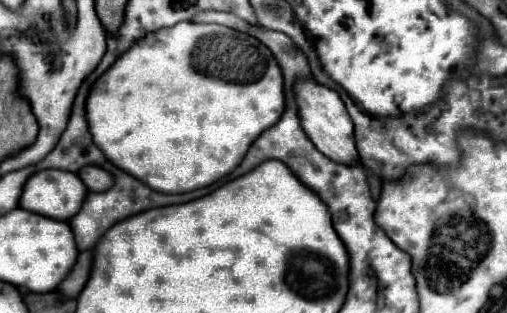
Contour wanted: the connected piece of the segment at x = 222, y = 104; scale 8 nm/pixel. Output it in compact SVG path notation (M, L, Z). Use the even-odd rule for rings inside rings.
M179 22L171 28L163 28L163 30L157 30L155 34L147 34L145 38L135 42L135 46L131 46L131 50L123 52L115 60L115 66L111 66L111 70L105 70L101 74L101 78L95 80L95 84L91 86L89 96L87 96L87 124L91 126L91 136L93 136L95 146L99 146L103 150L103 154L107 154L109 162L119 166L121 170L127 170L129 174L135 174L135 178L139 178L139 182L151 186L151 190L159 190L165 194L181 194L181 192L189 192L189 190L213 184L219 178L227 176L231 170L235 170L235 166L239 166L245 152L249 150L251 142L279 120L279 116L283 114L283 106L285 106L285 102L283 102L281 70L267 46L263 46L257 38L253 38L245 32L239 32L239 30L221 26L221 24Z

